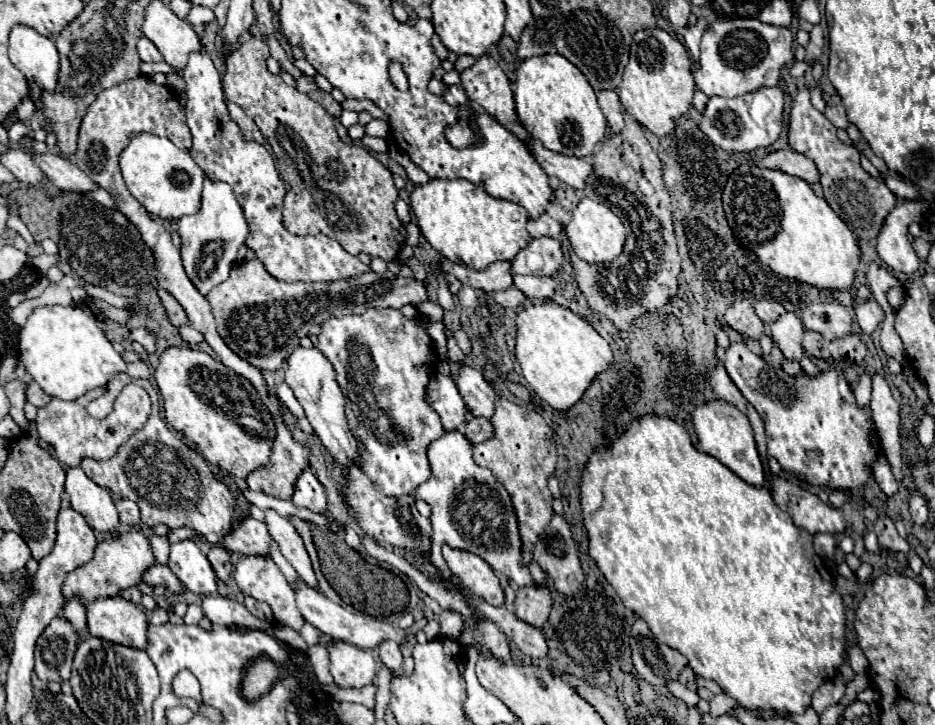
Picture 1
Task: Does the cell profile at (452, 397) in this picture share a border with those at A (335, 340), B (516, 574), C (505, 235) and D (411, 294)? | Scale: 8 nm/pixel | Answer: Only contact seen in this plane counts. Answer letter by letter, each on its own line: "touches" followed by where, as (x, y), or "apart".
A: touches (431, 405)
B: touches (454, 430)
C: apart
D: apart

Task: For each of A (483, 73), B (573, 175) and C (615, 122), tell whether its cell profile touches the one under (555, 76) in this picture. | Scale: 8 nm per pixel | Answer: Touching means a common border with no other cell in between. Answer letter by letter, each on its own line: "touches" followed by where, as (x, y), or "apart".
A: touches (516, 112)
B: touches (555, 151)
C: touches (601, 111)

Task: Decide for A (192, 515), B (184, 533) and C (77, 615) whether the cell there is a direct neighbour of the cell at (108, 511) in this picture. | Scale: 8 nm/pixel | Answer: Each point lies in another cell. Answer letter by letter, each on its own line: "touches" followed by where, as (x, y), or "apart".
A: touches (95, 482)
B: apart
C: apart

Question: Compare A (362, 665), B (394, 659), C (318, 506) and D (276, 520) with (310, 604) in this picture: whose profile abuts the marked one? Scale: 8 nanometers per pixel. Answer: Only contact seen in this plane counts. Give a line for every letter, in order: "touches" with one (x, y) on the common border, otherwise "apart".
A: touches (352, 644)
B: touches (386, 640)
C: apart
D: touches (308, 584)

